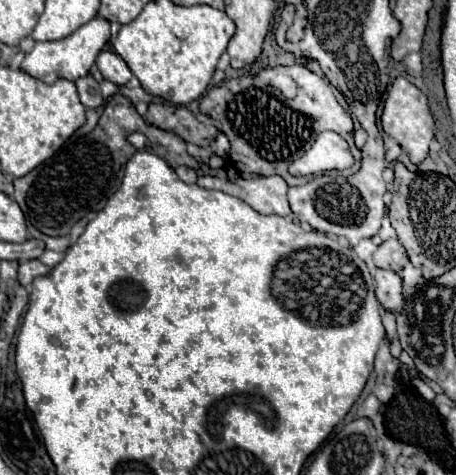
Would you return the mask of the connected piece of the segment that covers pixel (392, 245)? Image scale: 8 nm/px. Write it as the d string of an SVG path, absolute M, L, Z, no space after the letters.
M391 238L379 245L373 260L377 266L391 266L391 270L401 270L407 262L407 254L398 239Z

